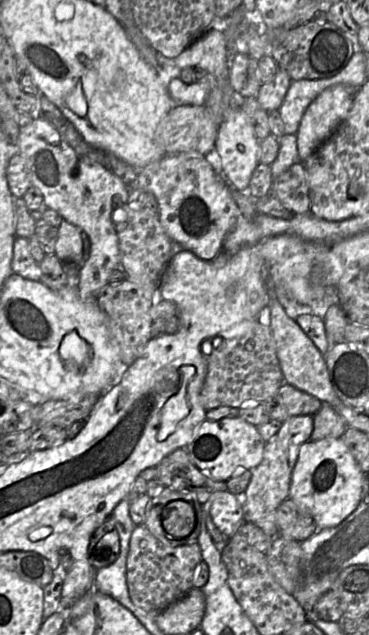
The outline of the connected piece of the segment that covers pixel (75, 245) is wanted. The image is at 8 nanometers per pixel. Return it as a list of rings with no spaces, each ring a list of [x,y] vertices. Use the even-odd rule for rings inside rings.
[[[64,220],[58,226],[55,254],[64,264],[81,266],[84,263],[82,229]]]

